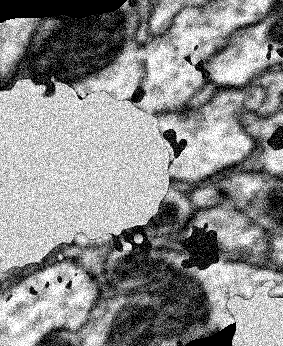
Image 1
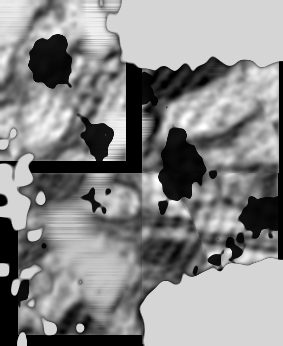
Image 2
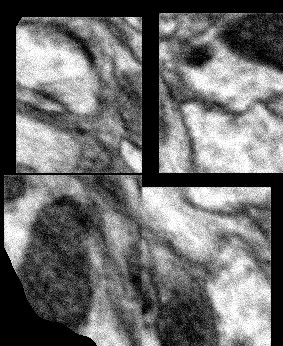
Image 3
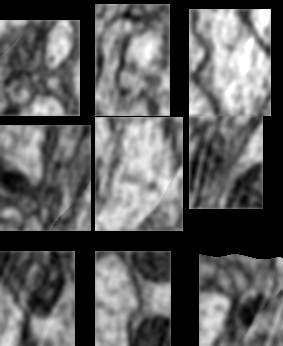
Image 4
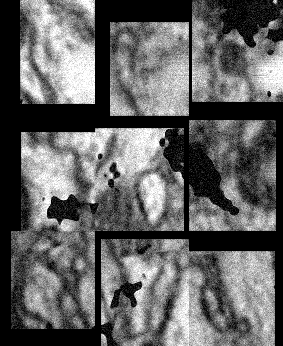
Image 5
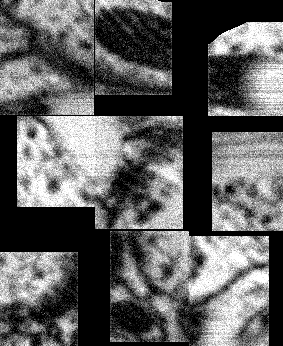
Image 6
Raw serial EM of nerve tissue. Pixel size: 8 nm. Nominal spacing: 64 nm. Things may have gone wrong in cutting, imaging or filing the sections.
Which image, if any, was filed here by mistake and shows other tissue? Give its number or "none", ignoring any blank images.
6

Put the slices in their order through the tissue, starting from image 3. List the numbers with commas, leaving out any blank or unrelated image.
3, 5, 1, 2, 4

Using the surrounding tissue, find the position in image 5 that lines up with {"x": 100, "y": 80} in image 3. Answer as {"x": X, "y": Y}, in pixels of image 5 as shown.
{"x": 180, "y": 277}

